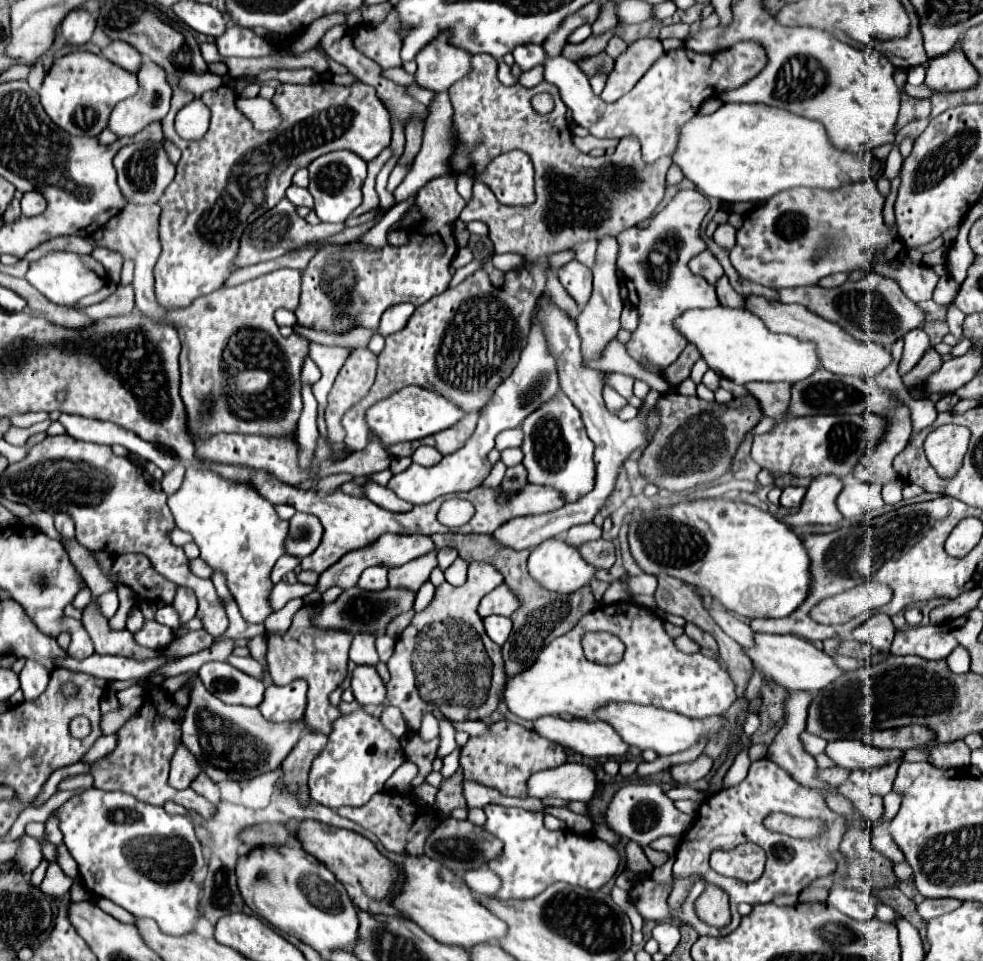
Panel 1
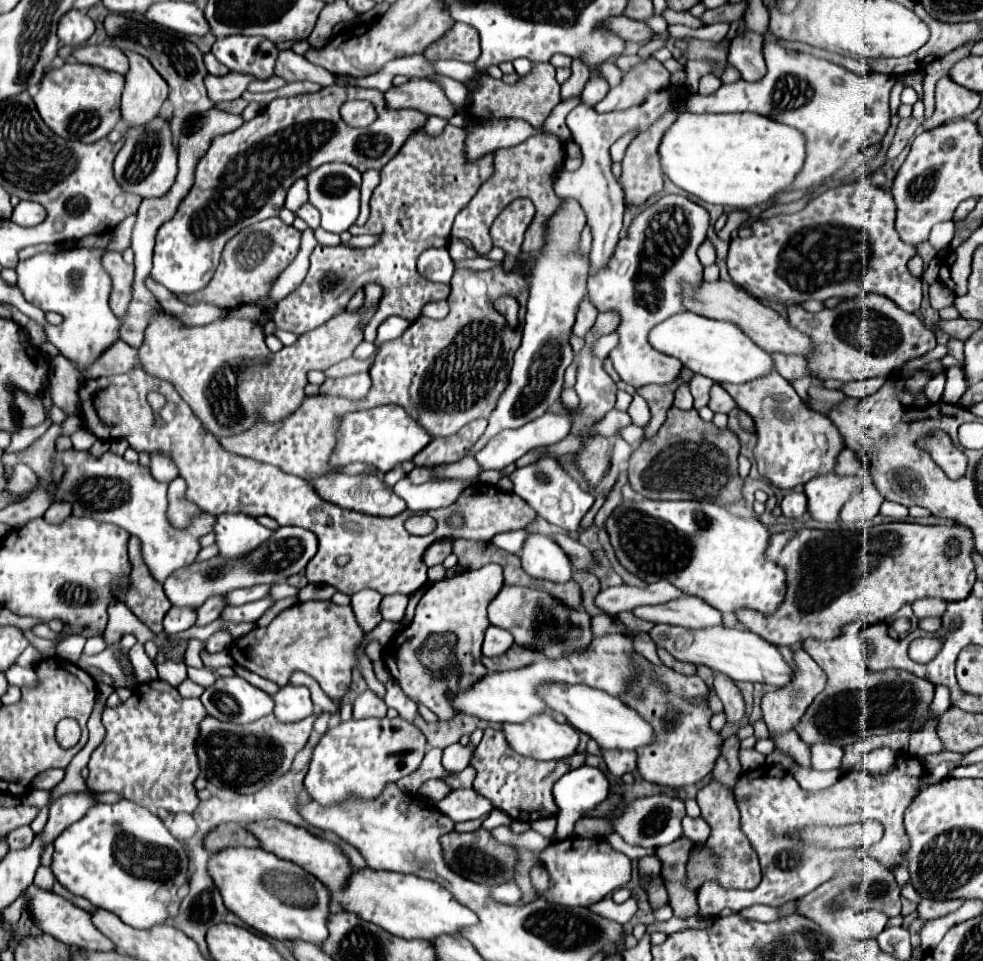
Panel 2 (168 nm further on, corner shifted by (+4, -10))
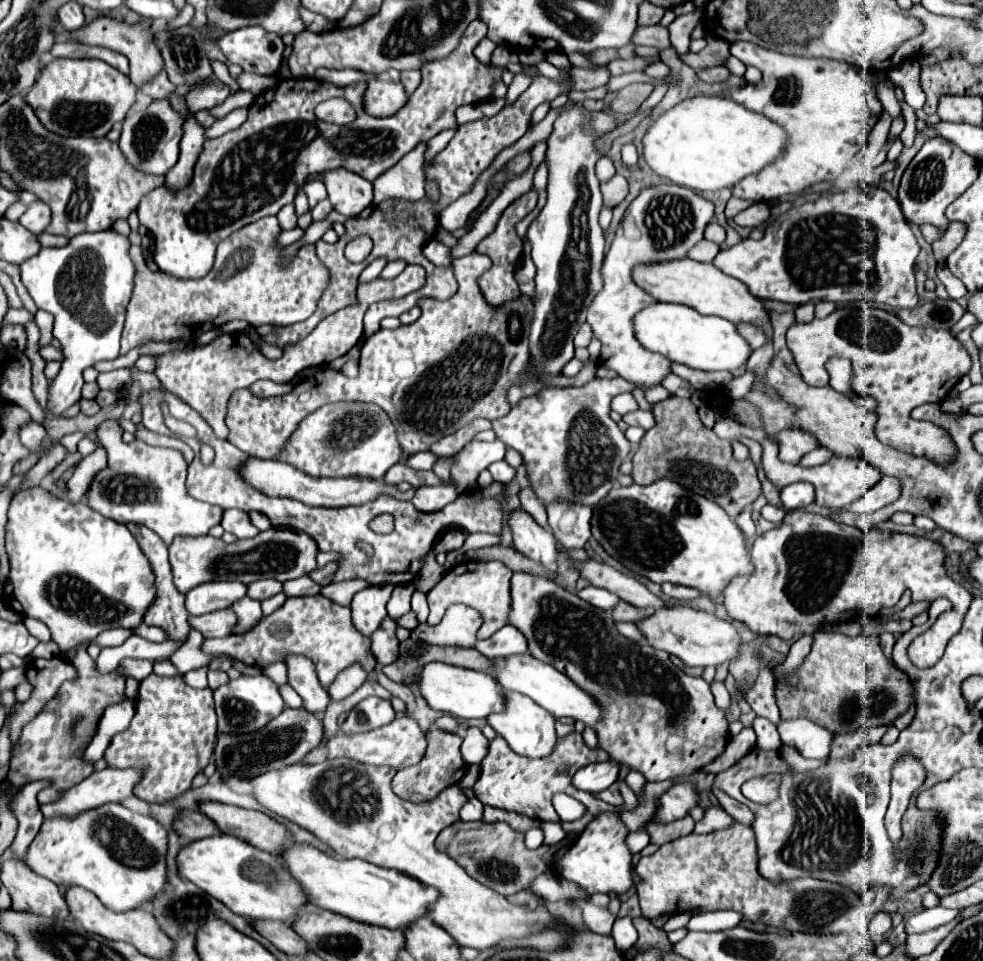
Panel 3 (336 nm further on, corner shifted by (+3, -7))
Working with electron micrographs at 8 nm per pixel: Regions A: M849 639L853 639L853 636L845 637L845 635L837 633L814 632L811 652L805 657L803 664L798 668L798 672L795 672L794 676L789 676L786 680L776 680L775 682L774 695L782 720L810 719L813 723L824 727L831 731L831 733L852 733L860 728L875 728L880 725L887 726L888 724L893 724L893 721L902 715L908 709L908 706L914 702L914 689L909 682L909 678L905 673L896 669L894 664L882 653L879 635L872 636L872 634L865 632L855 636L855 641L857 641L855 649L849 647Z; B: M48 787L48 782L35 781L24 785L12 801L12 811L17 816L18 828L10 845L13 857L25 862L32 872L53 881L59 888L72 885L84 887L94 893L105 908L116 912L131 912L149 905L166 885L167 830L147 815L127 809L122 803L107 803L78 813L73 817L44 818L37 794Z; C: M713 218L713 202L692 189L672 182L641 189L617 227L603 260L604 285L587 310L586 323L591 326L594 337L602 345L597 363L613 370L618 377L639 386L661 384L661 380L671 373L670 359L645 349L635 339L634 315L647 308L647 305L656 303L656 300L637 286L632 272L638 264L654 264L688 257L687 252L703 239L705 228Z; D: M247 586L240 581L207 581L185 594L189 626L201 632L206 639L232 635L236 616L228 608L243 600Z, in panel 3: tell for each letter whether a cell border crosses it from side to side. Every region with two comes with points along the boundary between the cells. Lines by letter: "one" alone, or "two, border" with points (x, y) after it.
A: one
B: two, border (44, 818), (35, 835), (29, 841), (24, 861)
C: one
D: two, border (227, 608), (224, 607), (190, 616)

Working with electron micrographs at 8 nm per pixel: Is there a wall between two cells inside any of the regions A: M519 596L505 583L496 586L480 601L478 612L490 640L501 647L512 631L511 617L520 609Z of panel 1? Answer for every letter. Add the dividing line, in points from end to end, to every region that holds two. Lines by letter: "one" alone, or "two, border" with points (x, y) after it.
A: two, border (510, 617), (501, 614), (490, 614), (483, 619)

